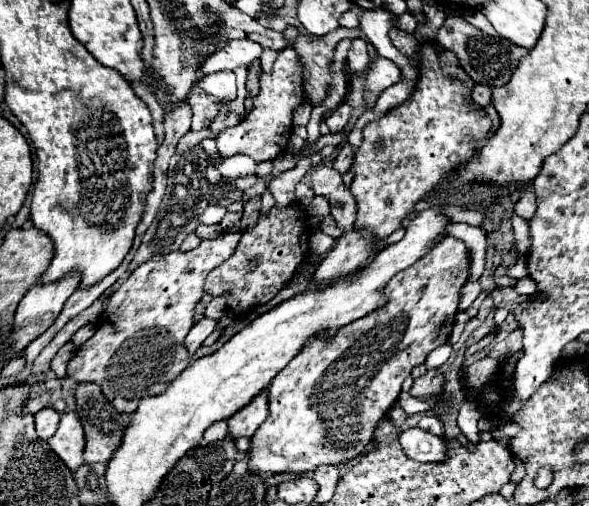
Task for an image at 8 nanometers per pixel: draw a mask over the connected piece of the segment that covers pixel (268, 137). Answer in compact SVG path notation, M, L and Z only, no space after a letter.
M291 47L281 51L273 65L273 73L261 75L261 93L255 97L253 111L237 127L229 127L217 137L217 147L223 157L249 155L251 159L255 159L255 163L263 163L263 161L275 161L285 151L293 129L291 123L293 109L303 101L305 93L301 73L303 67L299 65L297 53Z

